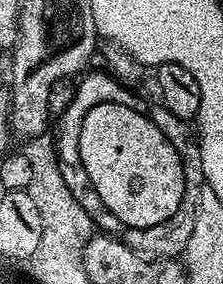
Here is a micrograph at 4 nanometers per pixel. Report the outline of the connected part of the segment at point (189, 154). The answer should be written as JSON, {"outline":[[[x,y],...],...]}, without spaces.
{"outline":[[[160,103],[153,105],[147,114],[161,133],[165,134],[165,139],[177,151],[177,155],[181,157],[182,173],[185,175],[185,192],[182,194],[181,204],[177,207],[176,213],[173,213],[173,217],[169,217],[168,220],[161,221],[155,226],[136,227],[128,230],[128,236],[126,235],[124,238],[126,247],[146,263],[166,262],[182,256],[194,228],[197,201],[201,196],[202,189],[206,186],[200,147],[194,134],[191,135],[188,129],[190,127],[188,122],[174,116]]]}

